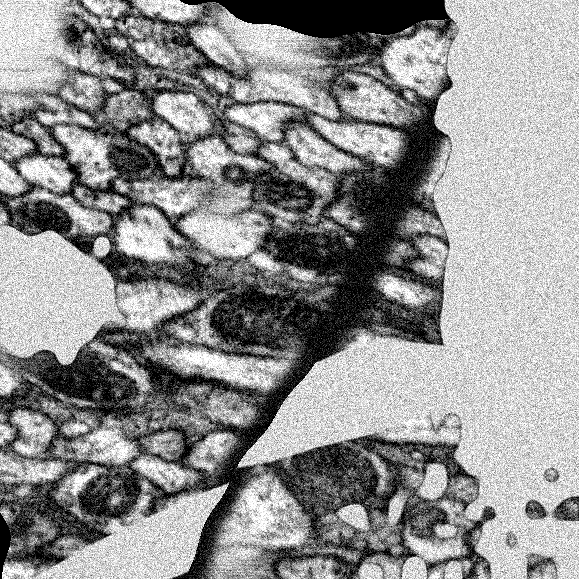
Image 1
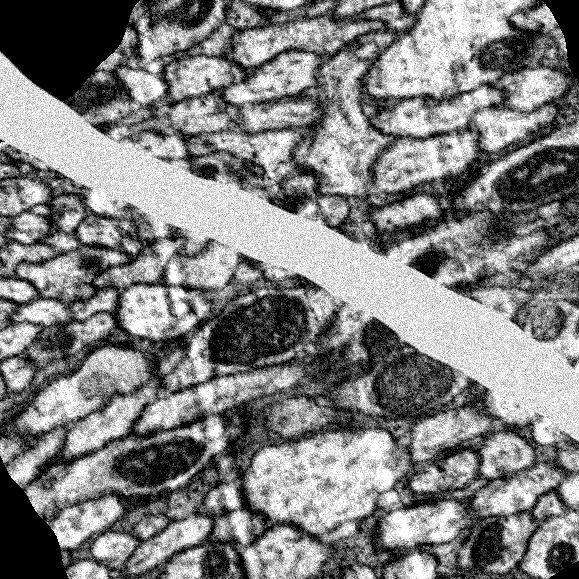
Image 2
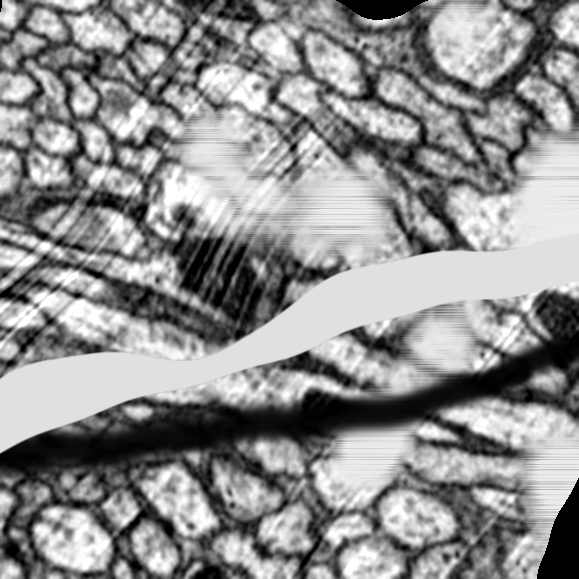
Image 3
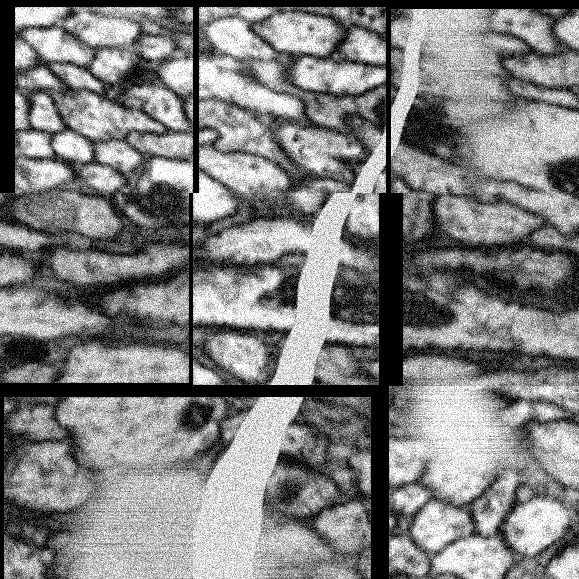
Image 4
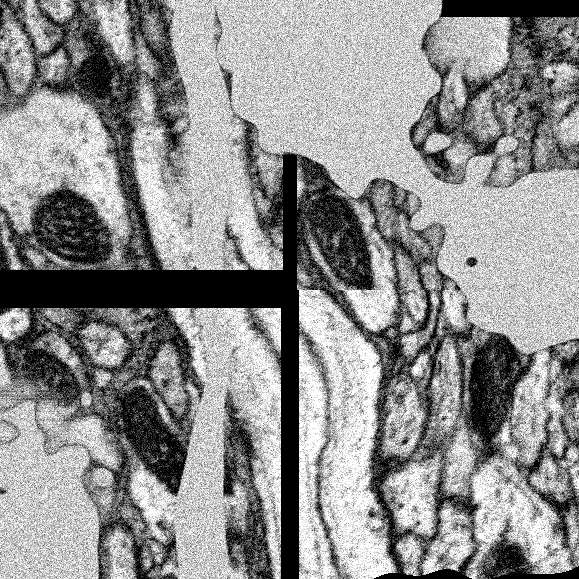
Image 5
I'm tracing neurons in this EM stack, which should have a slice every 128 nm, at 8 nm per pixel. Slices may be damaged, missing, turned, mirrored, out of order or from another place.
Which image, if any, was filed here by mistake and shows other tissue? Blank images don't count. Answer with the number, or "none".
none

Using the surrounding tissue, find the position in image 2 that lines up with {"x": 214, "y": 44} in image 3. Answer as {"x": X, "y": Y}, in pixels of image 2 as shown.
{"x": 125, "y": 129}

